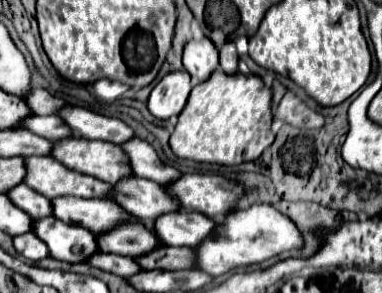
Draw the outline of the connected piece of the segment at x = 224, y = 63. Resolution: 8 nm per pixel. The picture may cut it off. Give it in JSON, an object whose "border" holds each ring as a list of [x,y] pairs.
{"border":[[[227,41],[221,49],[219,49],[219,67],[227,73],[227,75],[235,75],[237,73],[237,51],[235,51],[235,43]]]}

